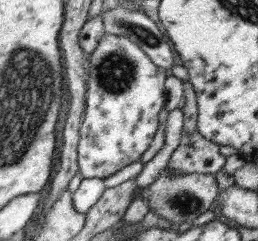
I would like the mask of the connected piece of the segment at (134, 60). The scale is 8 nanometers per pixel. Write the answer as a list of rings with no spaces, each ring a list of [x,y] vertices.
[[[106,33],[99,40],[96,50],[89,56],[87,69],[86,116],[80,126],[78,172],[85,179],[95,177],[105,180],[119,169],[139,160],[149,149],[159,126],[159,112],[166,104],[165,79],[169,73],[153,63],[138,44],[128,37],[112,33]]]

